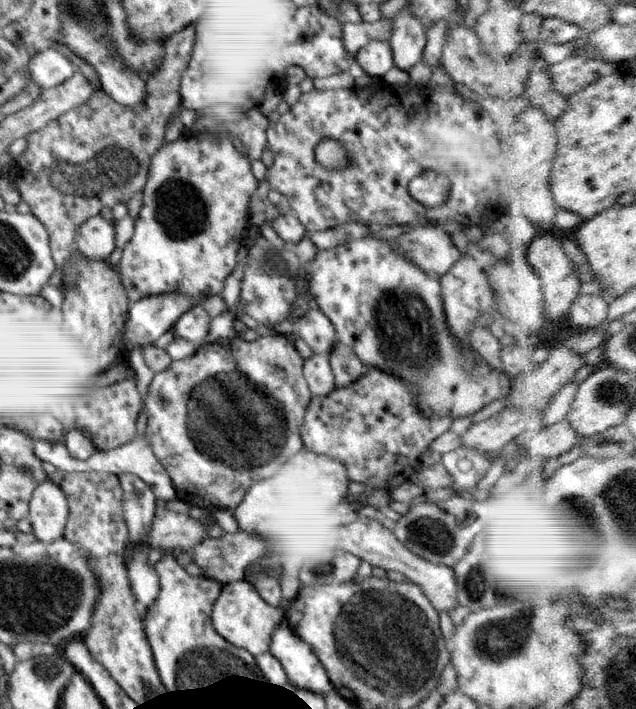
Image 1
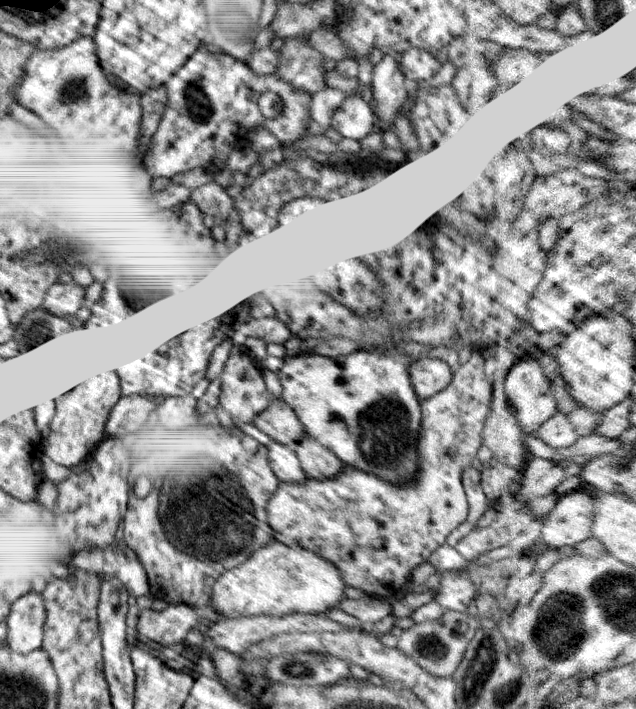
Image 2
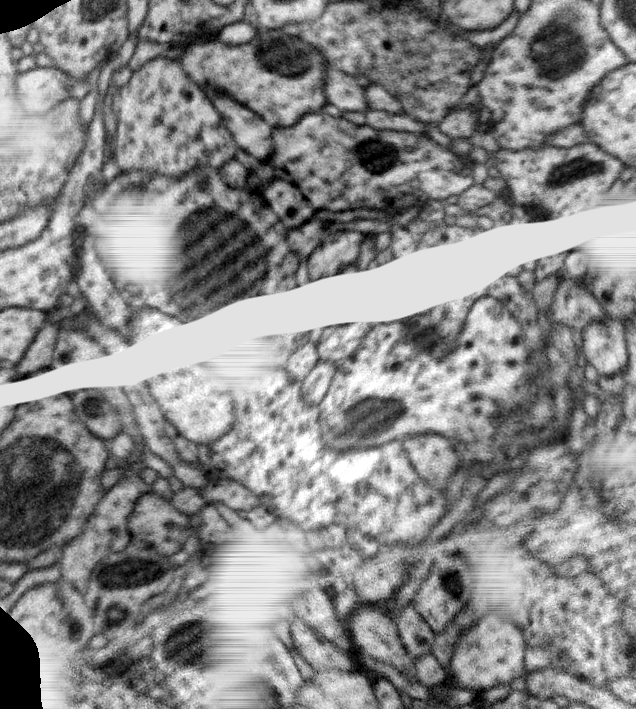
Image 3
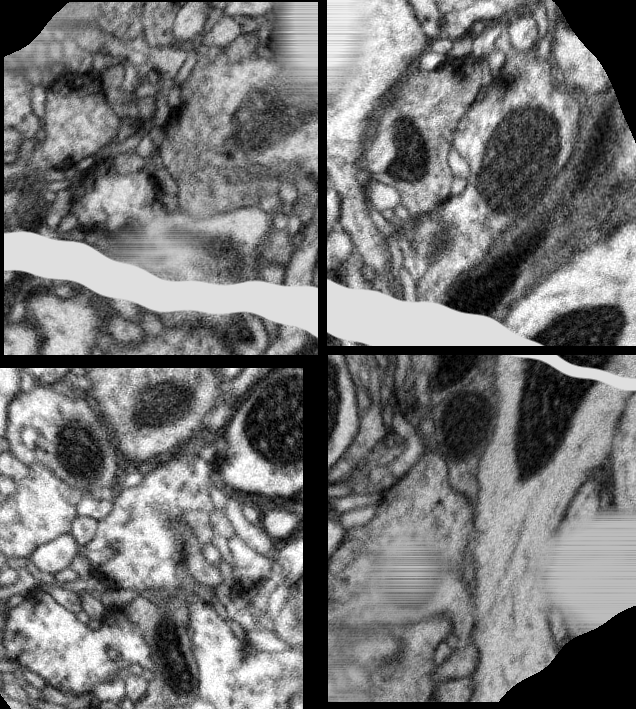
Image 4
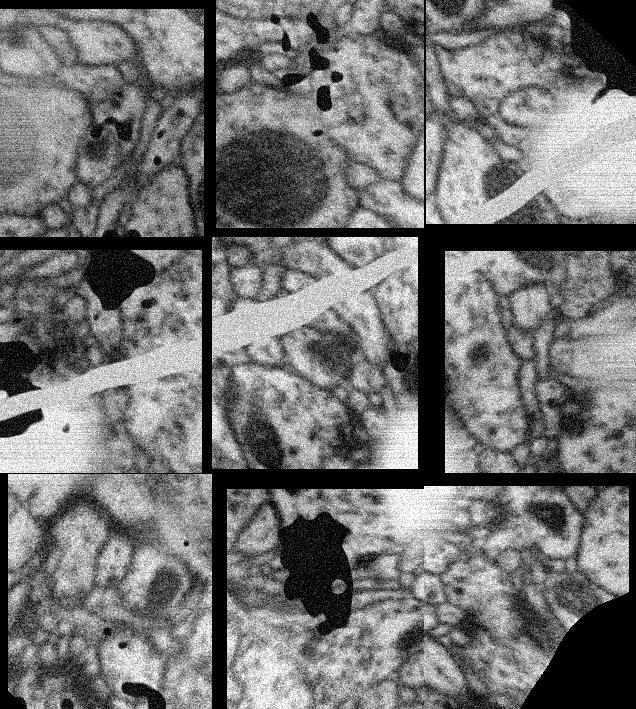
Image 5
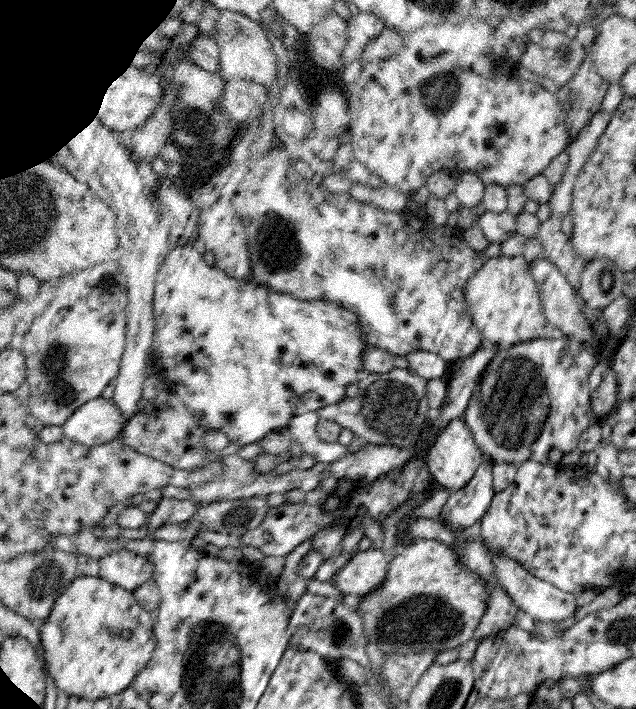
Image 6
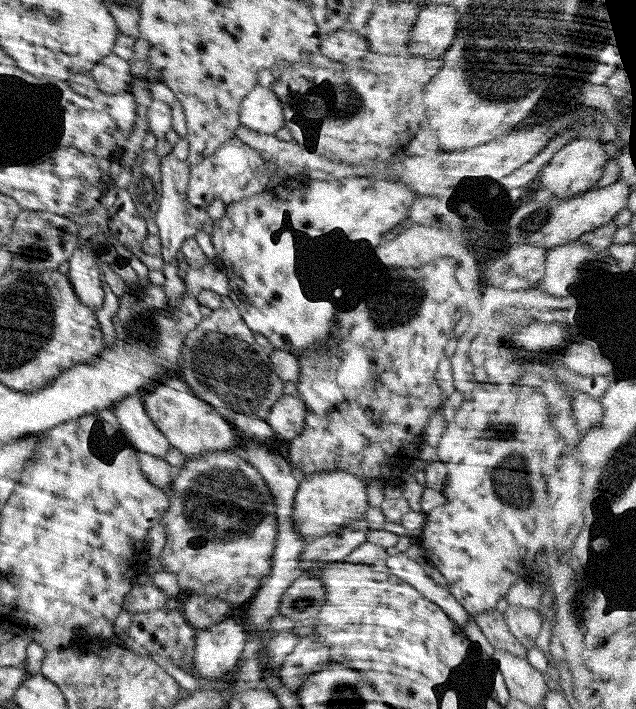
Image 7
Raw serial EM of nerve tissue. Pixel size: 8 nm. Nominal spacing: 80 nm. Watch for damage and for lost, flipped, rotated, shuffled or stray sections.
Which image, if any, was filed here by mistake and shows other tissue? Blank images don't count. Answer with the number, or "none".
4

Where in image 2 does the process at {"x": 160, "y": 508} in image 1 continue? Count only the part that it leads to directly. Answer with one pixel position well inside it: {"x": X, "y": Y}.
{"x": 172, "y": 625}

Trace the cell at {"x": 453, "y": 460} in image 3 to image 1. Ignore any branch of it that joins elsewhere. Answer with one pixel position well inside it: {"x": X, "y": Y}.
{"x": 432, "y": 249}

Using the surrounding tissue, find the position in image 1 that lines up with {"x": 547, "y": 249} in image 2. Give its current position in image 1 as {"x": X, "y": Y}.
{"x": 558, "y": 131}

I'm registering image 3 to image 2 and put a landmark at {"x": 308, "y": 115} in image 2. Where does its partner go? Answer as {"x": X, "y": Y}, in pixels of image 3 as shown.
{"x": 584, "y": 301}

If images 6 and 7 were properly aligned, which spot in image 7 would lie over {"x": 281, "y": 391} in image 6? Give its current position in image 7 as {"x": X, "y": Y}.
{"x": 252, "y": 276}

